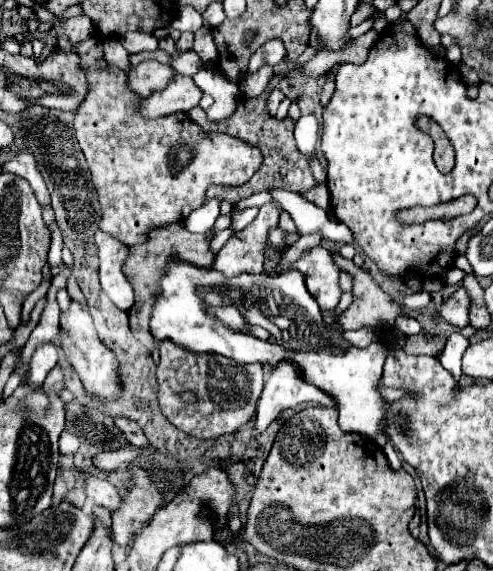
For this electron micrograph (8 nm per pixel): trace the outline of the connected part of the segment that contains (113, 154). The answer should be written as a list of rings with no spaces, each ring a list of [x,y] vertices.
[[[88,38],[80,44],[74,44],[74,50],[80,56],[80,66],[88,70],[90,82],[90,92],[76,112],[74,130],[78,144],[86,156],[92,174],[92,184],[98,192],[102,210],[102,232],[114,236],[126,246],[140,244],[140,240],[148,240],[148,232],[152,228],[182,222],[192,210],[200,208],[204,204],[204,194],[210,184],[240,186],[248,182],[252,174],[260,168],[262,152],[258,148],[248,146],[228,134],[204,134],[202,128],[194,124],[194,120],[184,112],[160,116],[156,120],[140,116],[140,100],[144,98],[132,92],[132,88],[128,88],[126,74],[114,66],[96,66],[96,58],[102,56],[102,44],[96,42],[96,38]]]

